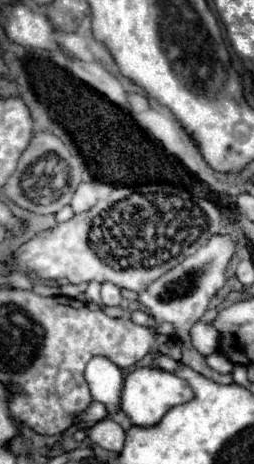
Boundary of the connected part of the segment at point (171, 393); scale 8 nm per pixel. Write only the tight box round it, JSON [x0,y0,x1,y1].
[121,367,193,427]

